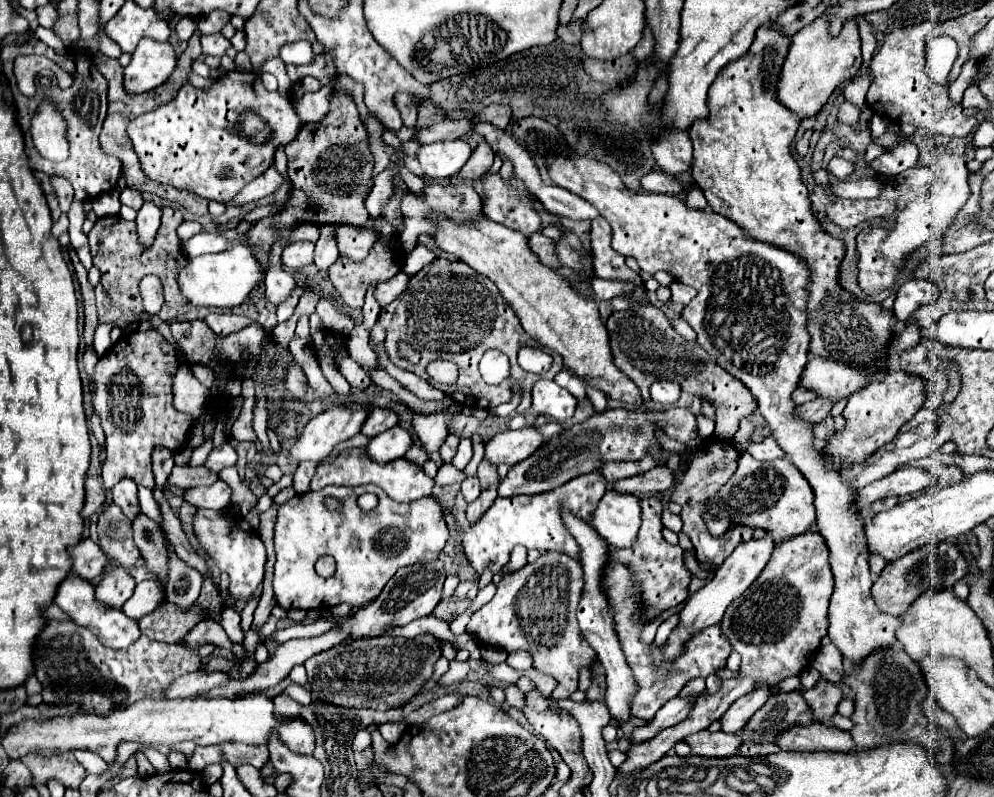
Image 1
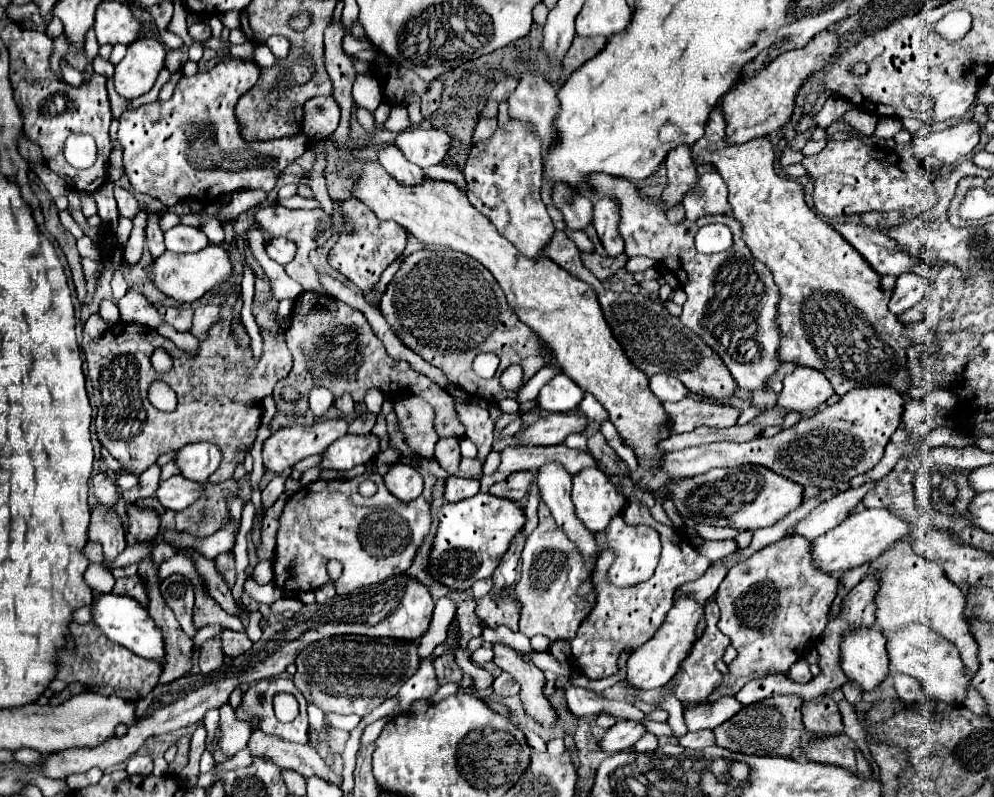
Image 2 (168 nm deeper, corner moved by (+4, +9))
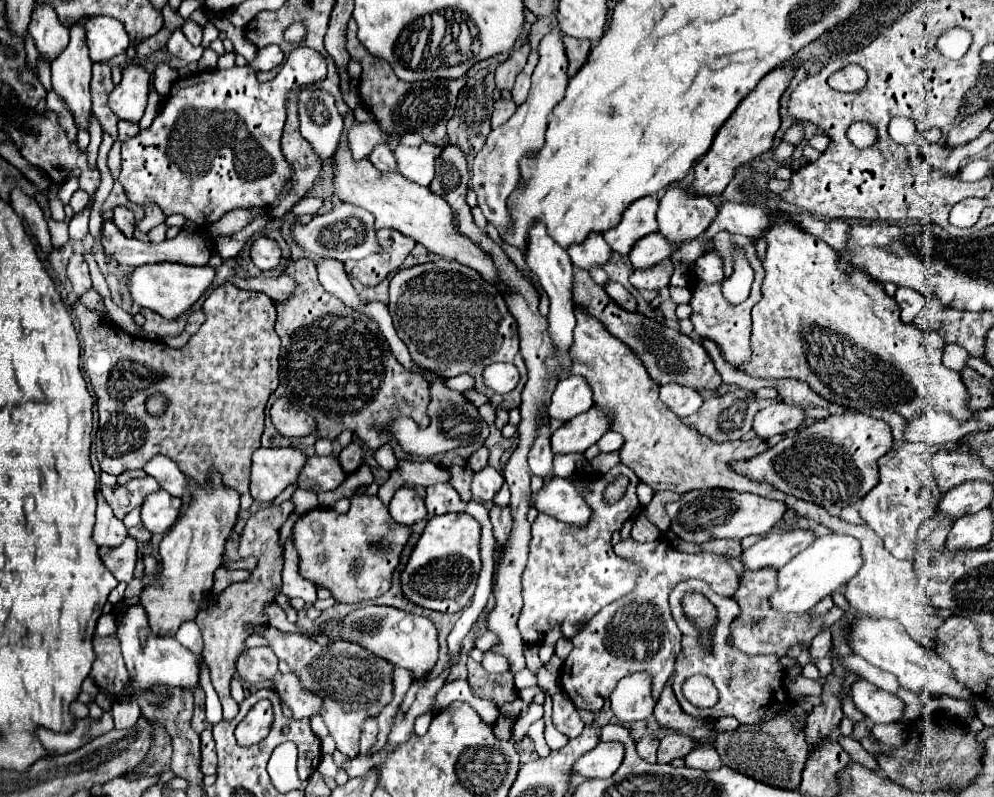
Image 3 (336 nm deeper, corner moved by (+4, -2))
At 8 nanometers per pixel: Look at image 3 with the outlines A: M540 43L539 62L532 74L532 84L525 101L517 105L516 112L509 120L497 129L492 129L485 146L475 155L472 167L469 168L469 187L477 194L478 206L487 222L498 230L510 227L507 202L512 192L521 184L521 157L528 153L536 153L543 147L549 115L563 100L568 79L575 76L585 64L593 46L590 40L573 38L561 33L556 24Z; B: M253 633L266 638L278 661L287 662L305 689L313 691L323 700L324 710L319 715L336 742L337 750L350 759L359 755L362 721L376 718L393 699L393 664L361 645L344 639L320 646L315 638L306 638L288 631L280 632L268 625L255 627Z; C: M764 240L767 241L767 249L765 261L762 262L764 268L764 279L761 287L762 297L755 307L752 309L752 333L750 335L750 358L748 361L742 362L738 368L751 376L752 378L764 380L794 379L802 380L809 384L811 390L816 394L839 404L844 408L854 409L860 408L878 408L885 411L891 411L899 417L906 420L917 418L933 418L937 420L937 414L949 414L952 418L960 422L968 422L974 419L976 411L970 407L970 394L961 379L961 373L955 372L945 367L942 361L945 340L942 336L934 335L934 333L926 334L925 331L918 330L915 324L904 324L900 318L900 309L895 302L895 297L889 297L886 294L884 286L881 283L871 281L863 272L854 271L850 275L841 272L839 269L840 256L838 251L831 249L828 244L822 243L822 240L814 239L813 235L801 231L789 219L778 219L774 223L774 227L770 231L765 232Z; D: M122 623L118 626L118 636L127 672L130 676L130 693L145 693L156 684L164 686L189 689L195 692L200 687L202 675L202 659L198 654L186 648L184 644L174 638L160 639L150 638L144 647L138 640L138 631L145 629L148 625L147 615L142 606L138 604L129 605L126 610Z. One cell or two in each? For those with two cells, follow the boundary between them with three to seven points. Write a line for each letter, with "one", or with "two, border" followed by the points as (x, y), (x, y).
A: two, border (562, 33), (561, 43), (564, 46), (565, 60), (567, 62), (566, 76), (568, 78)
B: one
C: one
D: one

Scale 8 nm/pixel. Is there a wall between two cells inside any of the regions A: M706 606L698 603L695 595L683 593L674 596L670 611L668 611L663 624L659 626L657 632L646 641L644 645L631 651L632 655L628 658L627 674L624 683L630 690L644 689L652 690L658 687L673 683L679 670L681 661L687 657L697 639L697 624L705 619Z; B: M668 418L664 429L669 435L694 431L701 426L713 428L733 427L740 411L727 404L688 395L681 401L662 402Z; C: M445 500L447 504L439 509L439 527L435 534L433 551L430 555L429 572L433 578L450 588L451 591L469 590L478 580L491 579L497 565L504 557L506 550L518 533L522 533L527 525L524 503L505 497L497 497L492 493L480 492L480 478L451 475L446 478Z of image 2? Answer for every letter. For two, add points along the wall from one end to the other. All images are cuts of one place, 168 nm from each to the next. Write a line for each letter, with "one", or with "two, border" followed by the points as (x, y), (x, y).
A: one
B: one
C: two, border (479, 493), (460, 500), (447, 502)

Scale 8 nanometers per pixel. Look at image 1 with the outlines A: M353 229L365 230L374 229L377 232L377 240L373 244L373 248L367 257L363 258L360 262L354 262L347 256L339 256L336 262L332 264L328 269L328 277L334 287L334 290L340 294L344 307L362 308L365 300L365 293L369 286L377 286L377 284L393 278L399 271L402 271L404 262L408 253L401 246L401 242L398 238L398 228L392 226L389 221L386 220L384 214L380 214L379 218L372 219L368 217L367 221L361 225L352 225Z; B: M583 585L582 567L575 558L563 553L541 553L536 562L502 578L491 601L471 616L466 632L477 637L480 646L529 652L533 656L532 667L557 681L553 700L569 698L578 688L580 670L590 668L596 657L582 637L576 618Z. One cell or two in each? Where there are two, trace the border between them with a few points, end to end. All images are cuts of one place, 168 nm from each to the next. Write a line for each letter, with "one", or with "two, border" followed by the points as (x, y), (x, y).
A: one
B: one

